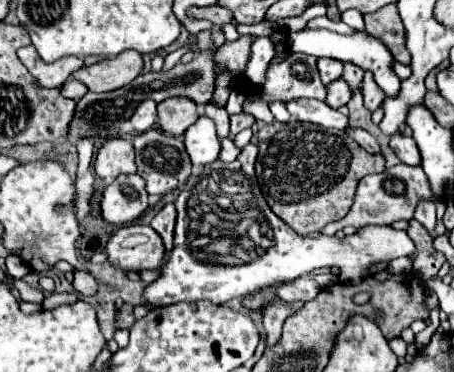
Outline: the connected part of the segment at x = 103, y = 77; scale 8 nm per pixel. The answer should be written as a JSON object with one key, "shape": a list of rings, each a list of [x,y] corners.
{"shape":[[[123,51],[113,59],[105,59],[91,67],[77,69],[71,77],[85,83],[89,91],[115,91],[131,83],[143,69],[143,59],[135,51]]]}

